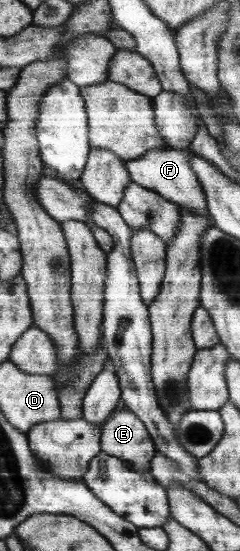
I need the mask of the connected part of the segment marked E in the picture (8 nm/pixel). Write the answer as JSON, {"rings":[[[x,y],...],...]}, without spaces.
{"rings":[[[126,407],[114,410],[101,428],[101,452],[116,456],[136,471],[149,475],[157,449],[135,413]]]}

